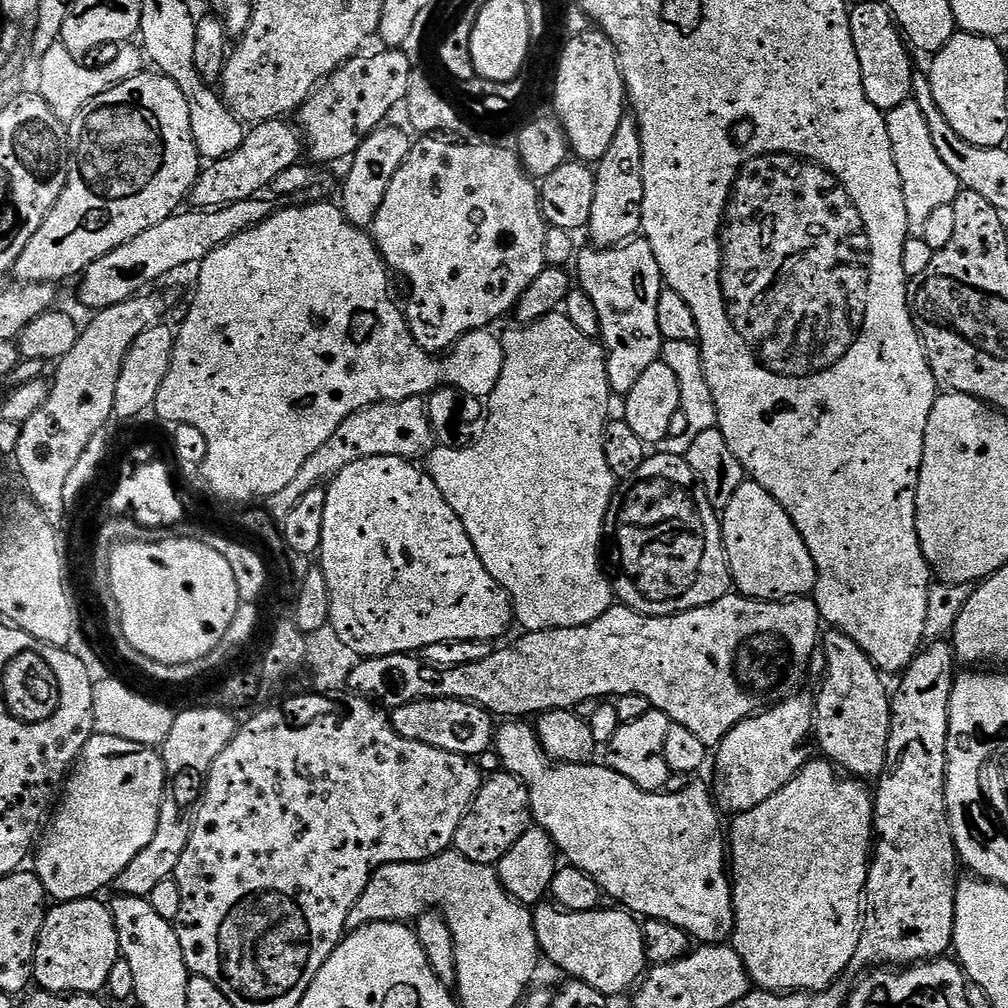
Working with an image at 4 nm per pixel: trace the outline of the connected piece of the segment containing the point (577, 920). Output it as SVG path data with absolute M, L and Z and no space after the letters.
M544 902L533 911L533 930L537 936L537 946L543 959L548 959L556 968L561 968L565 977L586 982L586 986L594 986L602 995L615 998L623 992L631 993L646 971L648 959L642 946L641 921L633 913L621 910L616 906L608 906L595 912L565 912L551 902Z

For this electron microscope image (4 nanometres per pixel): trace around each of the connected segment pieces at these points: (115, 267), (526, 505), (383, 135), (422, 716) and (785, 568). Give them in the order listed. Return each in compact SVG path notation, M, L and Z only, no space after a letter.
M253 198L234 202L225 208L181 210L176 215L166 218L166 222L158 222L158 226L150 226L150 230L142 230L142 234L110 250L110 254L98 258L83 272L78 280L78 300L93 310L109 308L143 293L147 284L162 278L164 280L169 272L178 266L185 265L186 262L205 260L211 252L230 242L230 238L250 230L255 224L260 224L272 216L274 205L264 199Z
M551 314L523 326L515 326L508 333L503 333L504 361L502 362L502 378L498 378L498 386L486 397L486 430L482 438L475 440L465 448L433 447L426 457L428 477L442 490L442 498L458 514L462 526L466 526L466 534L470 534L470 542L474 542L474 550L478 550L478 558L482 558L482 566L495 578L512 597L512 611L517 625L521 624L524 632L541 632L551 628L573 628L586 626L594 622L608 608L613 607L614 593L608 583L607 575L602 574L602 541L604 538L604 519L616 493L617 478L610 470L610 462L606 462L604 449L604 425L610 419L608 403L614 400L614 393L604 361L604 349L593 337L582 334L578 326L570 322L563 314Z
M381 126L375 132L371 132L362 142L362 146L358 146L347 165L348 173L344 176L344 189L340 192L338 204L344 209L344 217L356 228L371 229L374 218L382 206L382 198L386 198L390 182L394 182L394 174L398 174L406 154L413 146L413 141L408 140L409 133L403 127L388 127Z
M415 700L391 709L392 728L410 742L422 742L438 750L477 758L494 744L494 717L485 708L461 700Z
M745 479L742 486L730 498L730 506L722 510L722 531L724 533L724 549L728 555L728 568L732 572L732 583L735 591L751 600L790 600L804 598L816 590L816 567L814 558L810 558L810 550L806 550L806 542L802 542L802 534L794 526L790 514L778 506L778 502L762 486L752 480Z

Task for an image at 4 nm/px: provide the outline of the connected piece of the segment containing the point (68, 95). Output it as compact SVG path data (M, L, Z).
M63 42L56 43L50 47L50 50L47 50L44 57L38 60L38 66L40 66L38 95L50 106L50 110L54 110L54 114L60 121L73 120L78 114L78 110L82 110L82 106L86 106L86 102L98 98L98 94L102 94L107 88L119 84L121 80L141 75L143 68L140 67L146 64L145 57L139 47L128 47L132 46L124 46L117 51L121 52L117 54L113 64L108 64L105 68L87 68L84 62L71 56Z

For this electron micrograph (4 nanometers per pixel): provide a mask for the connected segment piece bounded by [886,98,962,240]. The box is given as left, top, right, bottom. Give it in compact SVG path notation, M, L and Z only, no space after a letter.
M909 99L902 106L886 113L890 146L894 162L898 162L898 178L902 178L902 194L906 198L906 222L908 235L913 240L923 240L926 234L926 221L934 215L934 210L942 206L952 206L962 190L960 179L942 162L934 141L930 139L930 126L926 126L926 116L917 106L916 101Z

